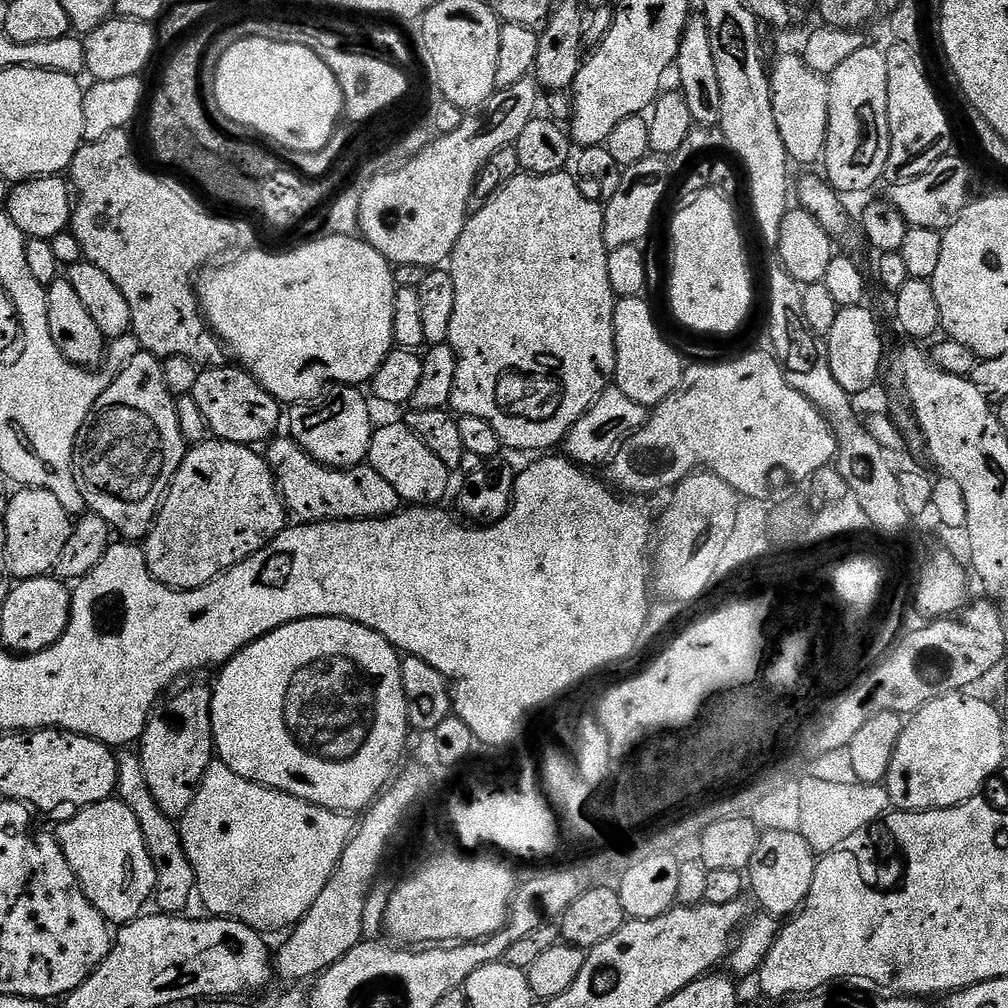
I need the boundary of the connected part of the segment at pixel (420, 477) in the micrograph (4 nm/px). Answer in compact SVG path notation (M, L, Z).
M407 423L384 424L375 429L368 451L367 467L382 474L394 490L398 490L401 501L408 506L436 506L448 495L449 469L430 451L430 446L412 433Z

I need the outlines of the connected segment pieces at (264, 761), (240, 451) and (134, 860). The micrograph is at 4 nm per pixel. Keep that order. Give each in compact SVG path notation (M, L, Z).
M319 616L309 620L290 622L273 632L267 632L261 640L247 644L235 658L219 669L220 677L212 688L212 742L219 763L230 766L234 774L255 784L297 796L307 804L317 804L331 812L360 814L365 811L389 787L392 771L408 744L408 707L406 690L402 690L401 653L390 641L374 630L333 616Z
M215 438L185 451L184 460L168 487L156 521L142 541L144 557L154 579L177 590L201 588L246 558L258 554L258 550L265 548L279 532L289 527L290 513L280 497L276 476L267 459L256 452L259 451L247 444Z
M113 798L73 811L69 816L72 817L54 832L54 836L60 842L60 849L70 864L70 870L74 870L84 897L102 913L109 925L123 926L138 919L145 911L144 903L147 900L149 903L156 891L156 862L150 858L146 838L142 838L142 826L138 826L134 810L130 810L130 806L118 798Z

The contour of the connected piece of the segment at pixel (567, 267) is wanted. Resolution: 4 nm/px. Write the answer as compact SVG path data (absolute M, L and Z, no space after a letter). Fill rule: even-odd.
M567 171L549 176L521 174L503 184L494 195L483 201L484 205L477 212L475 209L464 221L464 229L450 257L450 271L454 278L454 314L450 314L450 334L446 342L454 350L458 362L458 370L454 374L456 389L452 392L450 408L457 417L469 416L490 422L505 449L540 453L555 449L552 447L556 443L557 447L567 437L571 428L590 410L592 403L613 383L616 375L614 314L618 297L610 286L609 250L603 241L604 208L581 187L575 175L568 175Z

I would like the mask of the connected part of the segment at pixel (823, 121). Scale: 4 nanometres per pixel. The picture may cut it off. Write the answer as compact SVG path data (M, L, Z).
M803 55L780 56L776 65L771 65L772 101L774 122L778 122L778 134L786 145L789 161L796 164L821 163L830 118L830 90L827 79L806 66Z

